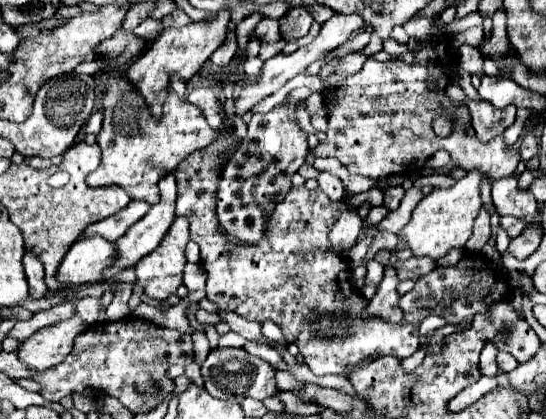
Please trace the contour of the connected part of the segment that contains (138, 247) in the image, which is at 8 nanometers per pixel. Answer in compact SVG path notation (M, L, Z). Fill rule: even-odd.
M170 173L170 177L162 177L162 181L158 183L158 187L160 187L160 201L156 203L156 205L152 205L150 207L150 211L134 225L134 227L130 227L128 231L126 231L126 235L122 235L118 241L116 241L116 247L118 247L118 257L116 257L116 263L110 267L110 269L106 269L104 271L104 281L108 281L108 279L112 279L118 271L122 271L124 267L134 267L136 263L138 263L138 259L140 257L144 257L144 255L148 255L148 253L152 253L158 245L160 245L160 241L164 239L164 235L168 233L168 229L170 229L170 225L172 225L172 221L174 221L174 203L176 203L176 187L178 187L178 183L176 183L176 177L174 177L174 173Z

